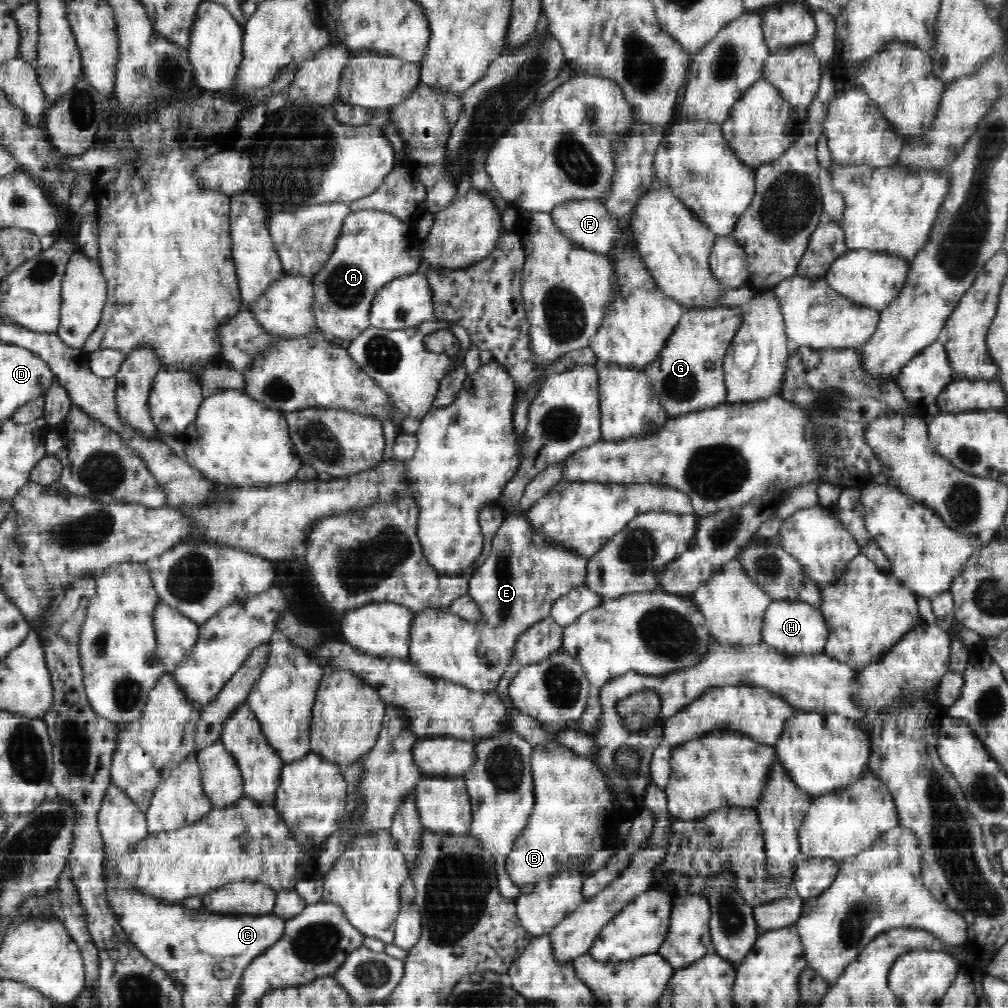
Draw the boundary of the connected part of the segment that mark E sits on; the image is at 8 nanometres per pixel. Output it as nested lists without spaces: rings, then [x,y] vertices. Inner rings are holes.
[[[525,512],[506,516],[492,540],[488,558],[475,568],[469,580],[468,594],[480,607],[480,622],[467,621],[449,608],[428,607],[415,613],[408,659],[431,678],[494,692],[520,634],[540,622],[540,618],[548,617],[556,599],[584,585],[587,562],[588,558],[574,555],[537,535]]]

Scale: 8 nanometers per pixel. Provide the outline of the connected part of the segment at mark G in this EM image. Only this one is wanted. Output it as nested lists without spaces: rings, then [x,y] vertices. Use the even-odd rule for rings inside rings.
[[[741,306],[717,307],[708,311],[686,310],[658,358],[643,369],[669,417],[675,418],[725,402],[728,390],[724,383],[723,364],[729,357],[729,345],[741,324]]]

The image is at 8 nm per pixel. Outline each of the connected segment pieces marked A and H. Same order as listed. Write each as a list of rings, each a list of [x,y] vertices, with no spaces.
[[[364,208],[358,209],[356,212],[350,212],[344,220],[344,226],[340,230],[334,252],[324,268],[317,272],[317,276],[312,281],[315,295],[312,308],[317,328],[343,340],[350,341],[366,331],[371,326],[369,317],[376,294],[385,285],[392,283],[392,280],[420,271],[422,257],[421,247],[417,242],[418,238],[415,225],[404,224],[403,220],[396,218],[390,212],[382,212],[374,208]]]
[[[773,600],[766,609],[762,640],[772,649],[787,655],[823,653],[827,643],[828,625],[821,611],[802,601]]]

